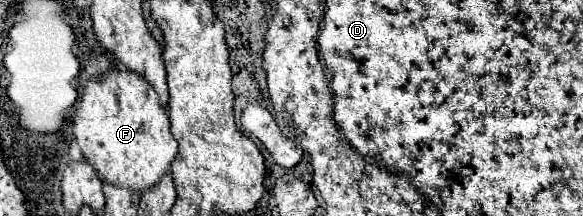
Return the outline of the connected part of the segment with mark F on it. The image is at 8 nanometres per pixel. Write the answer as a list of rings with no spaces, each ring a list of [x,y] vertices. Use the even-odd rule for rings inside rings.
[[[123,68],[109,70],[83,84],[81,98],[75,106],[73,134],[83,152],[83,158],[95,168],[103,182],[119,184],[137,194],[143,194],[151,186],[155,186],[163,178],[163,174],[171,170],[171,162],[177,158],[177,140],[169,130],[169,116],[167,110],[159,104],[157,92],[139,74]]]

